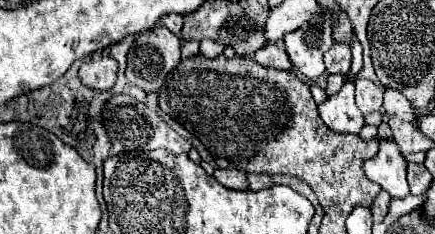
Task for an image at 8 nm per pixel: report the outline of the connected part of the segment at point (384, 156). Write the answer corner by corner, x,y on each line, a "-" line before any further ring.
381,141
379,153
371,161
365,161
363,171
367,179
381,185
381,189
387,191
393,199
403,199
409,195
405,167
407,161
403,159
395,141

